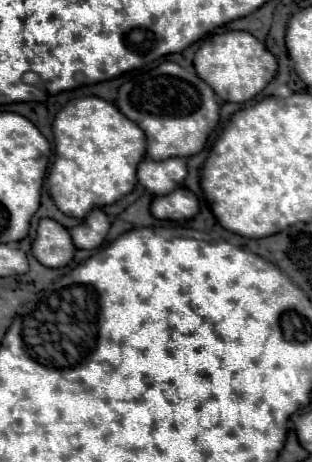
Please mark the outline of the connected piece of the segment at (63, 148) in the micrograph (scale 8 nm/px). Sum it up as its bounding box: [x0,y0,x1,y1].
[48,97,146,219]

